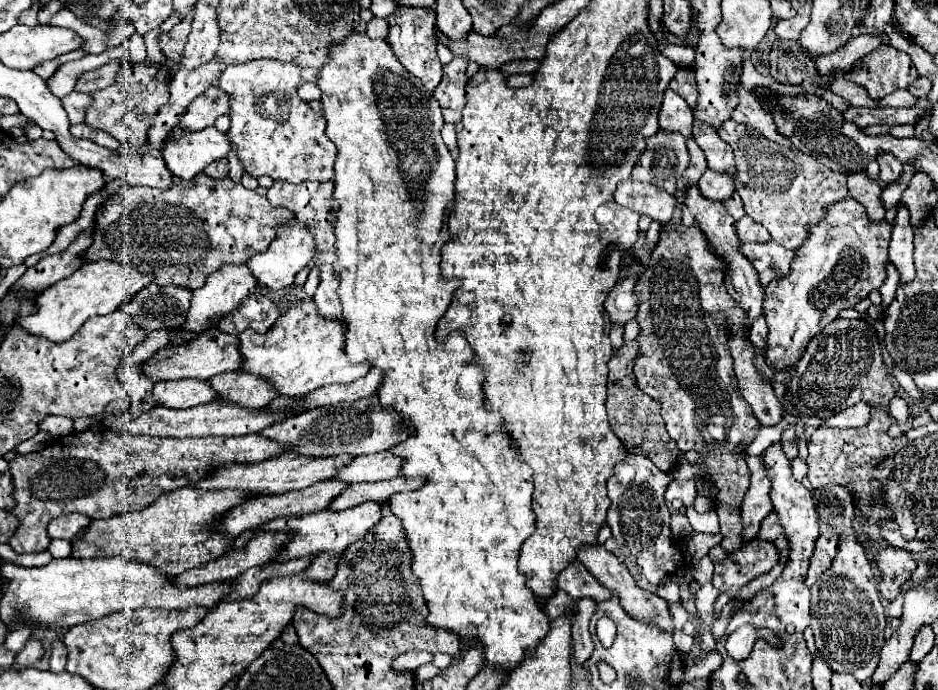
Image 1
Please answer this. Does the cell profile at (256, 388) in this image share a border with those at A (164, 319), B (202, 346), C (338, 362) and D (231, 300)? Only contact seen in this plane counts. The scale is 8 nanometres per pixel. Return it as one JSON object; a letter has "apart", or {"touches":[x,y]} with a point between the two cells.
{"A":"apart","B":{"touches":[224,371]},"C":{"touches":[262,378]},"D":"apart"}

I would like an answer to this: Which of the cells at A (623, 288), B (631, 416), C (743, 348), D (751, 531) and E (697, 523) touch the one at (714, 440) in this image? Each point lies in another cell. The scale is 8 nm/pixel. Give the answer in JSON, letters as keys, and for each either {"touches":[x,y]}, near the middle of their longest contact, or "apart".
{"A":{"touches":[636,297]},"B":{"touches":[652,398]},"C":{"touches":[734,370]},"D":{"touches":[743,497]},"E":{"touches":[718,519]}}

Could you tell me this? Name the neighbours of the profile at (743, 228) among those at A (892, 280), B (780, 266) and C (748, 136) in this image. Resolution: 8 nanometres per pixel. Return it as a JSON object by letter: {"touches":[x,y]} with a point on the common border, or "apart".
{"A":"apart","B":{"touches":[755,241]},"C":{"touches":[760,224]}}

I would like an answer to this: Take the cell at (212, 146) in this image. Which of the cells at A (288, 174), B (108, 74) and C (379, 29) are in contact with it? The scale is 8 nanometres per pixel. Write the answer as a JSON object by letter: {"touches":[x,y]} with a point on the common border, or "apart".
{"A":{"touches":[228,141]},"B":"apart","C":"apart"}

